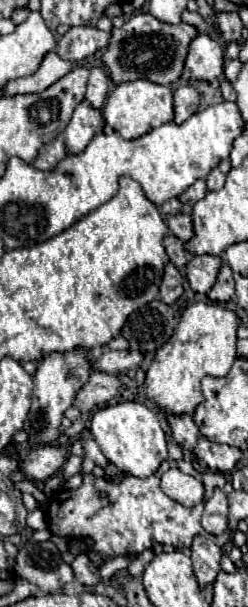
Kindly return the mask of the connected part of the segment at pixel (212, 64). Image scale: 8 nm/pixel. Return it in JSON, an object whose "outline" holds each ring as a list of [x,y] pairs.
{"outline":[[[197,34],[189,46],[183,78],[215,82],[223,76],[223,50],[207,34]]]}

